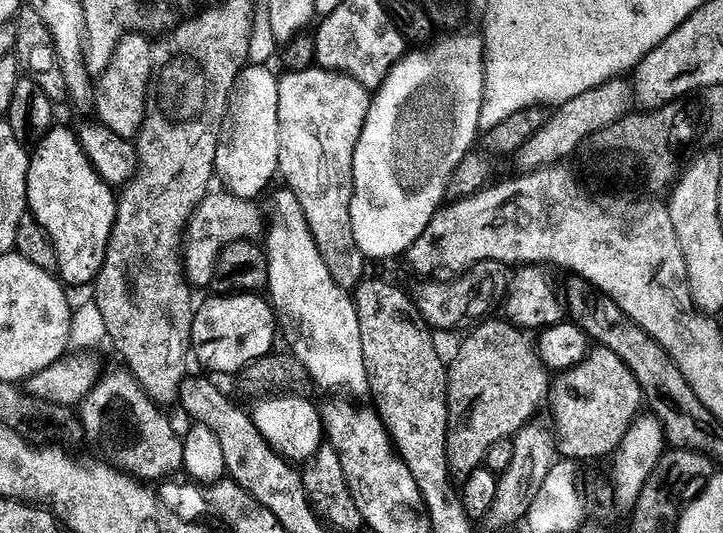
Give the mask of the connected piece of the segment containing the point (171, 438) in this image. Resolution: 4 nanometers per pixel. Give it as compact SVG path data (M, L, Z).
M126 366L119 367L105 367L100 380L79 405L78 419L83 435L100 444L101 450L105 452L101 453L121 471L145 482L167 481L179 473L176 471L184 468L184 440L176 433L175 426L168 421L168 416L164 413L167 411L148 397L135 374Z

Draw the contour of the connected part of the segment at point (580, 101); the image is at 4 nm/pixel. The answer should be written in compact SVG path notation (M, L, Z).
M613 78L607 80L604 84L598 85L597 88L586 90L578 94L578 98L570 98L565 104L559 105L549 115L548 124L522 146L518 153L519 163L528 160L528 164L535 164L537 168L550 168L559 165L567 158L571 152L575 153L583 144L586 138L590 138L598 130L606 130L614 126L634 108L634 88L631 83L628 84L623 78Z

